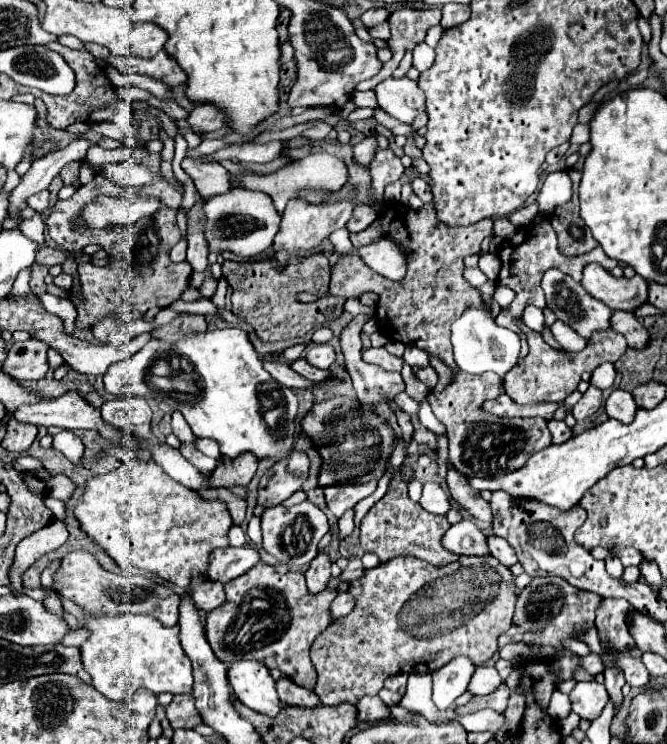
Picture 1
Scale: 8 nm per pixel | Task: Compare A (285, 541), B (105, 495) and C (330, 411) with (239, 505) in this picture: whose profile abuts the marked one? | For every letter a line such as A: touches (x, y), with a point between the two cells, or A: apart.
A: apart
B: touches (226, 508)
C: apart

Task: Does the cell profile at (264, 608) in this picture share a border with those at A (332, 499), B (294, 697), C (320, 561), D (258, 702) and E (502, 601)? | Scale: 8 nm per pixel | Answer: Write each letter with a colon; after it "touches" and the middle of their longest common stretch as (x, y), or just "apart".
A: apart
B: touches (296, 683)
C: touches (309, 591)
D: touches (252, 660)
E: touches (310, 655)

